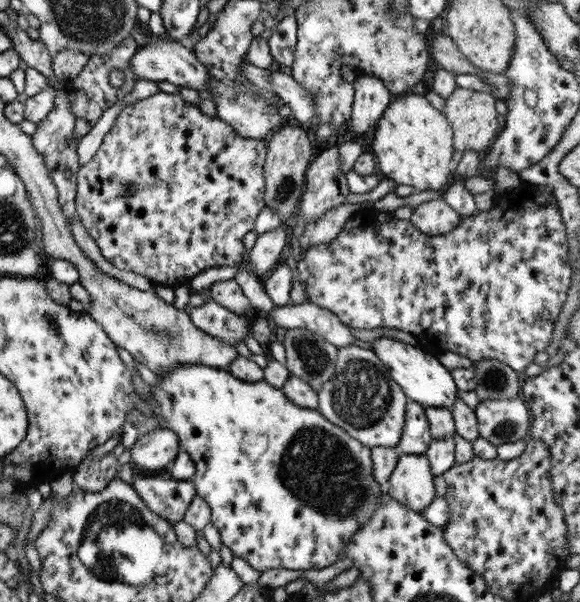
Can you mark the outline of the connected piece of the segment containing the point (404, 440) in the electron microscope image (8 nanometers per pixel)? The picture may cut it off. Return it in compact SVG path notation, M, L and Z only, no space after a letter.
M411 399L407 402L407 412L401 439L397 445L400 454L421 455L430 446L430 425L425 408Z

